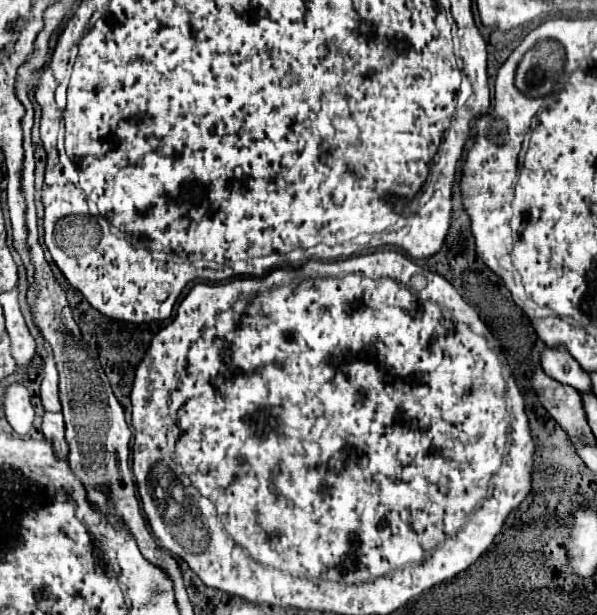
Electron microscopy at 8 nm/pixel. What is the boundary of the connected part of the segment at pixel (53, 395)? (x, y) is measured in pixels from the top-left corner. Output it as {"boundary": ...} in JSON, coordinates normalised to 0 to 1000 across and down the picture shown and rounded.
{"boundary":[[[72,554],[75,564],[75,580],[72,580],[72,620],[69,620],[69,652],[75,668],[102,668],[102,655],[99,655],[99,642],[95,642],[95,597],[92,597],[92,584],[85,577],[85,567],[79,561],[79,554]]]}

